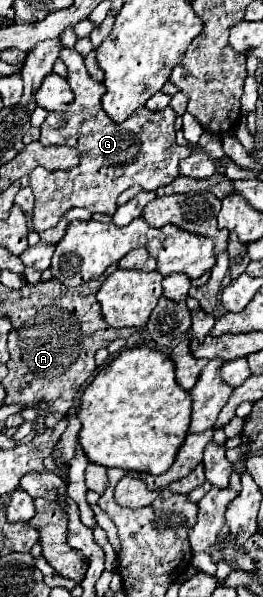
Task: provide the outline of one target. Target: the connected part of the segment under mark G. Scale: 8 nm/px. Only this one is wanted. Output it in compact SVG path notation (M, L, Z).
M63 49L61 51L61 59L65 61L67 69L69 69L69 85L71 91L75 95L75 101L71 105L69 111L65 113L49 113L45 123L41 125L41 143L43 145L69 145L69 147L77 147L81 151L81 165L77 169L69 169L69 171L49 171L49 169L35 169L31 173L31 183L29 187L35 193L35 209L33 209L33 229L35 231L45 231L55 227L61 217L73 209L73 207L85 207L91 213L107 213L113 215L115 213L115 201L119 197L121 191L125 191L131 185L141 185L145 191L157 191L159 187L169 185L179 171L179 161L189 157L193 153L191 147L179 147L175 143L175 113L171 107L163 109L163 111L151 111L147 107L141 107L133 113L133 117L129 117L123 123L115 123L113 119L109 119L101 106L101 98L106 92L106 88L102 82L93 81L85 69L83 57L73 51L73 49Z

